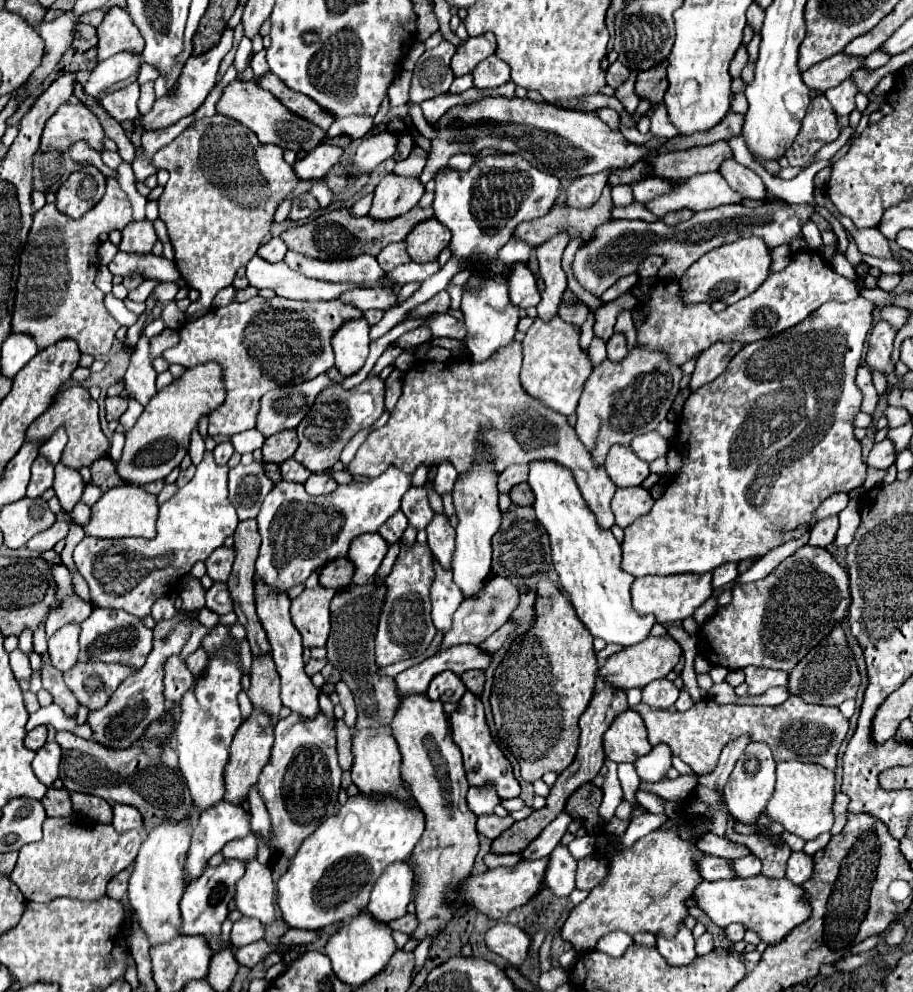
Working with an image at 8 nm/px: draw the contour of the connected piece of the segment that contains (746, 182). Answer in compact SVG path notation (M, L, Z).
M725 160L723 162L721 176L743 198L753 198L753 200L761 200L761 202L767 200L767 188L765 188L763 180L753 170L737 164L735 160Z

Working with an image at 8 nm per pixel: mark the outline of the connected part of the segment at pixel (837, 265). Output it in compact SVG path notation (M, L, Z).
M836 252L834 255L831 261L831 266L835 272L849 278L850 280L853 280L853 282L858 280L855 268L849 263L846 257L839 252Z

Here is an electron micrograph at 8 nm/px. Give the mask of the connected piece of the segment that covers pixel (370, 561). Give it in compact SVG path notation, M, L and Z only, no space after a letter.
M361 534L349 546L349 560L355 564L353 584L369 582L381 566L389 544L379 534Z

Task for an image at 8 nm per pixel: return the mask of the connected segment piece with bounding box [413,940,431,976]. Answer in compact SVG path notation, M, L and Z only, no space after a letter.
M425 940L425 942L421 942L421 944L413 950L413 954L415 954L415 970L413 970L413 976L417 976L417 972L423 968L425 960L427 960L427 954L429 954L429 946L431 946L431 942Z

